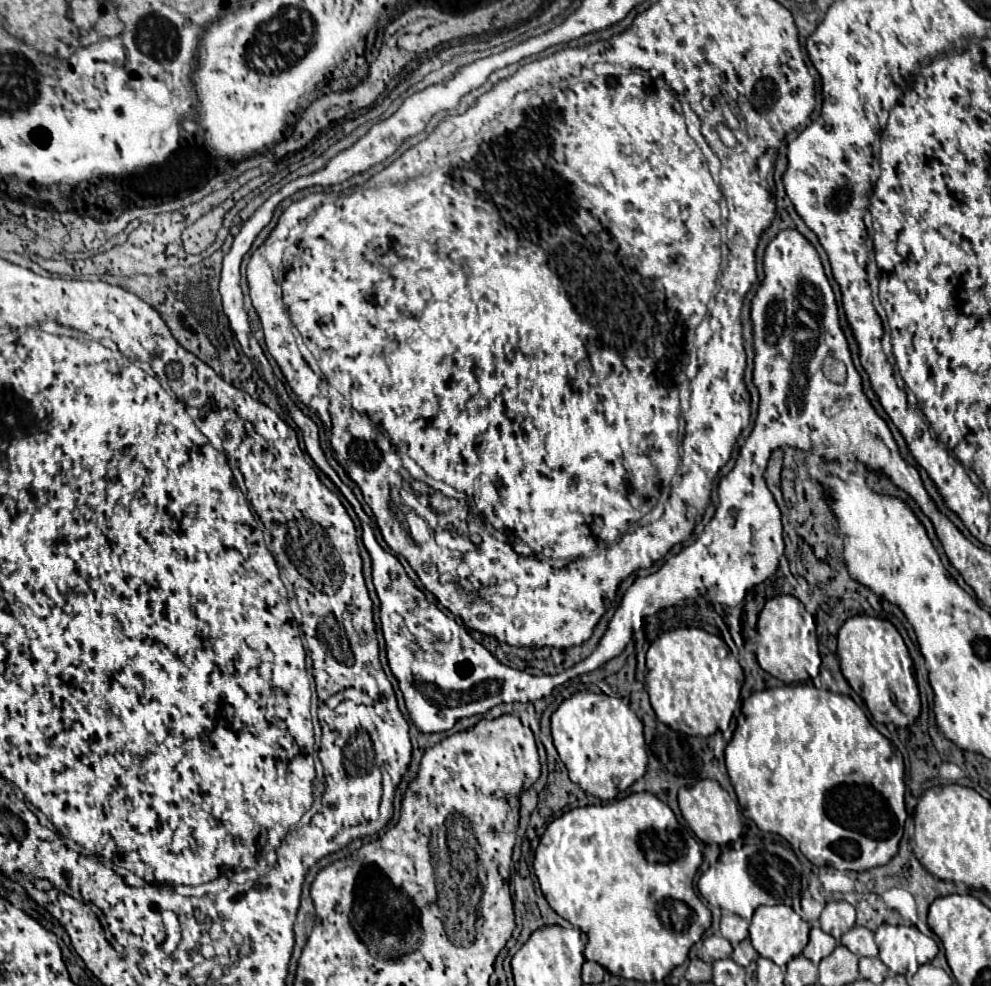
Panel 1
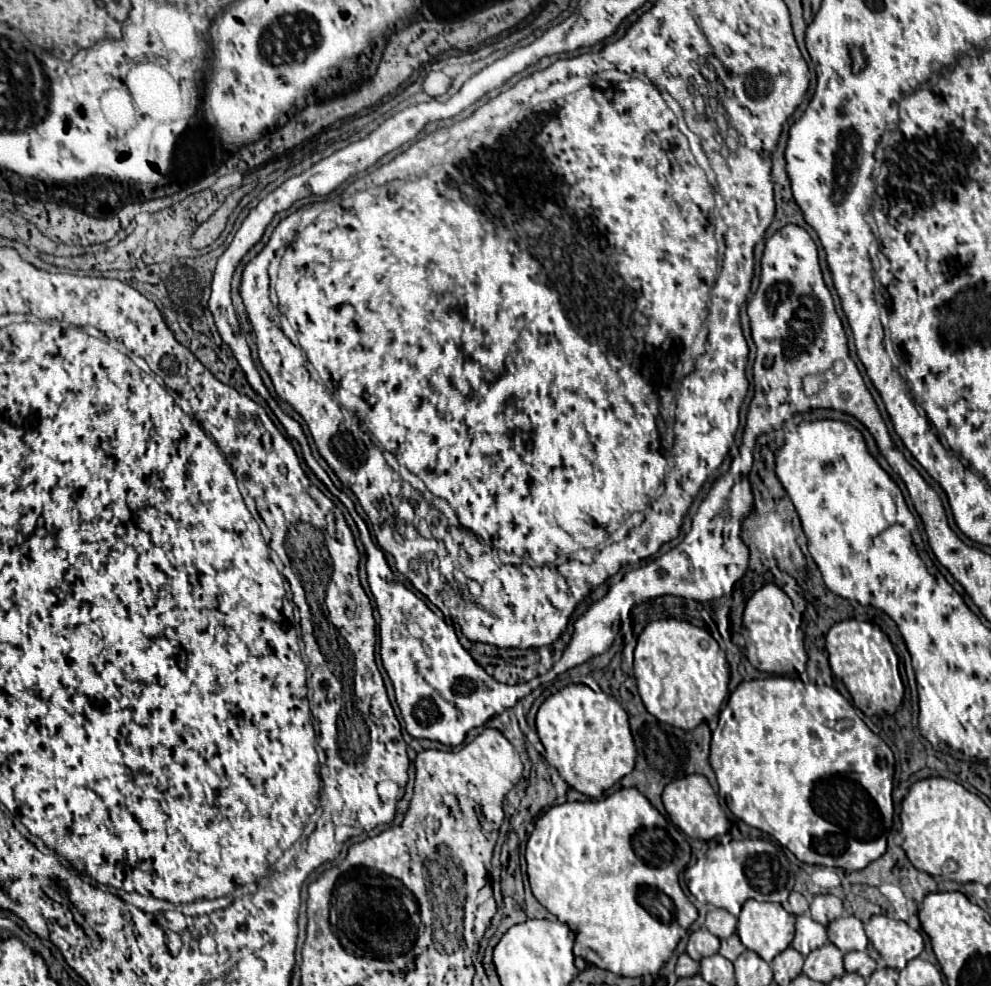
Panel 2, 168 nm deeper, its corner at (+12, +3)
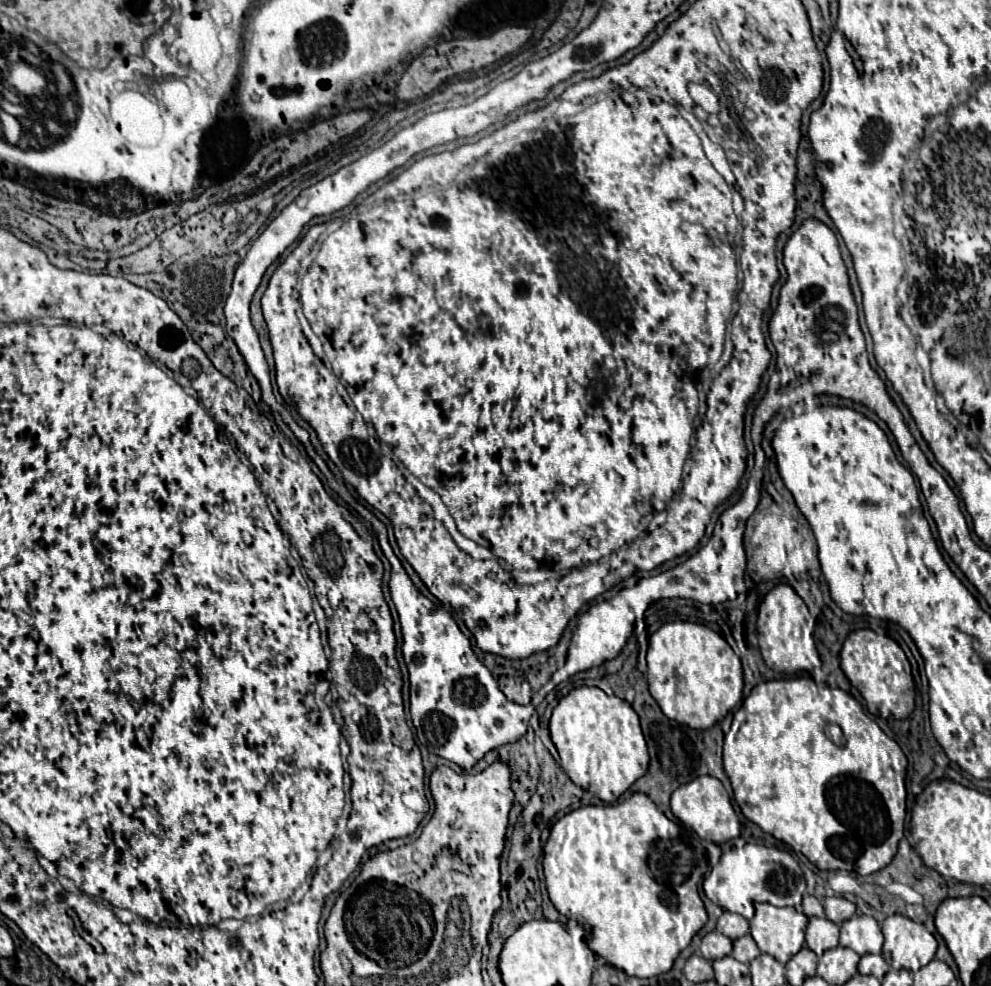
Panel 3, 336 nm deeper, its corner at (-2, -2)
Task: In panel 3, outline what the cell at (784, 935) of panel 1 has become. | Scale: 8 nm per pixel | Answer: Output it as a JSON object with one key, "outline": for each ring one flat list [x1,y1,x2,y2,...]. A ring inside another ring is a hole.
{"outline":[[759,904,751,918,751,936,759,950,771,954,781,964,803,948,805,928,807,916,791,906,777,908,771,904]]}

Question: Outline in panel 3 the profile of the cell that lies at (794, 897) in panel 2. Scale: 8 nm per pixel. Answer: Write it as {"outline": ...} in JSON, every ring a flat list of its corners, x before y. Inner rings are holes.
{"outline":[[805,894,803,896,803,912,807,916,823,916,823,906,821,906,821,902,817,898]]}

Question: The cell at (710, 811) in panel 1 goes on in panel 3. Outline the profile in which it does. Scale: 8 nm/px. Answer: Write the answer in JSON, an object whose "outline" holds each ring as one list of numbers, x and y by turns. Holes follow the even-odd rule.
{"outline":[[699,776,689,784,679,786,671,796,671,810,679,822,695,830,697,836,703,840,723,844,739,836,739,818,731,806,731,798,723,788,723,784,713,776]]}

